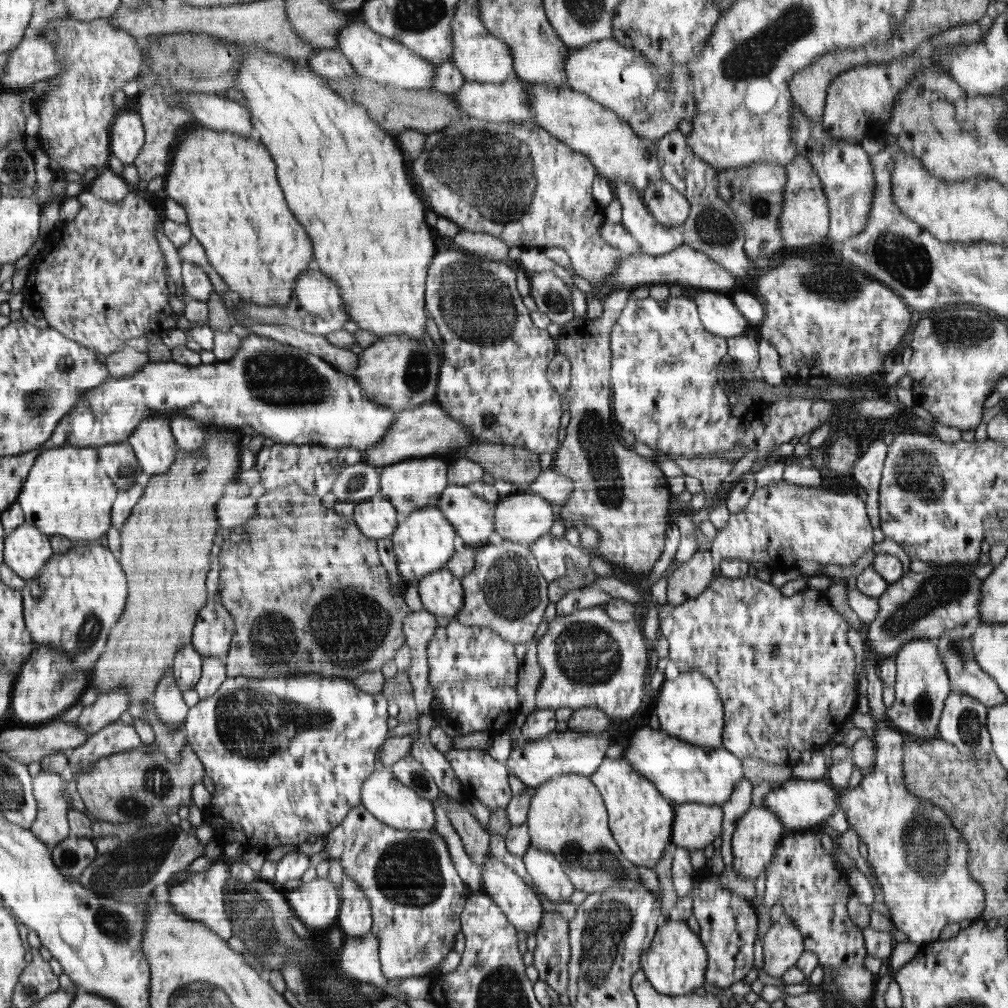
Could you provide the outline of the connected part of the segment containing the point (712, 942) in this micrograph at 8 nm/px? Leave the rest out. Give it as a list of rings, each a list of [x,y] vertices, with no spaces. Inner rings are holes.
[[[708,866],[706,870],[696,870],[690,894],[693,899],[694,918],[701,929],[698,936],[709,954],[706,981],[723,989],[738,980],[744,980],[744,976],[752,970],[758,920],[754,908],[744,900],[744,897],[736,898],[734,893],[726,892],[719,875],[712,872]]]

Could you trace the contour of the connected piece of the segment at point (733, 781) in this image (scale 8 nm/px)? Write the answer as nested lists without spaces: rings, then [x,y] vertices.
[[[642,728],[630,738],[628,749],[624,749],[621,756],[638,774],[642,774],[645,780],[652,782],[654,787],[676,805],[684,803],[698,803],[705,805],[724,805],[733,795],[737,783],[745,776],[744,767],[741,759],[733,752],[721,748],[702,748],[694,746],[690,742],[683,742],[670,735],[666,735],[662,730],[652,728]]]

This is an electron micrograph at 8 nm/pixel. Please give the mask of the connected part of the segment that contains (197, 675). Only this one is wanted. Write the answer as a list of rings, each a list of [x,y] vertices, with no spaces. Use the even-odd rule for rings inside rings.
[[[192,642],[178,652],[172,669],[176,685],[182,693],[195,688],[201,678],[202,666],[203,657],[193,648]]]

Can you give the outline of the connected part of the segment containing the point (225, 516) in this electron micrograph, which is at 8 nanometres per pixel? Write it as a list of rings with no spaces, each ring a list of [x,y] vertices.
[[[232,481],[226,485],[224,494],[216,503],[217,522],[222,528],[241,528],[252,515],[256,515],[258,500],[248,495],[238,496],[238,482]]]

